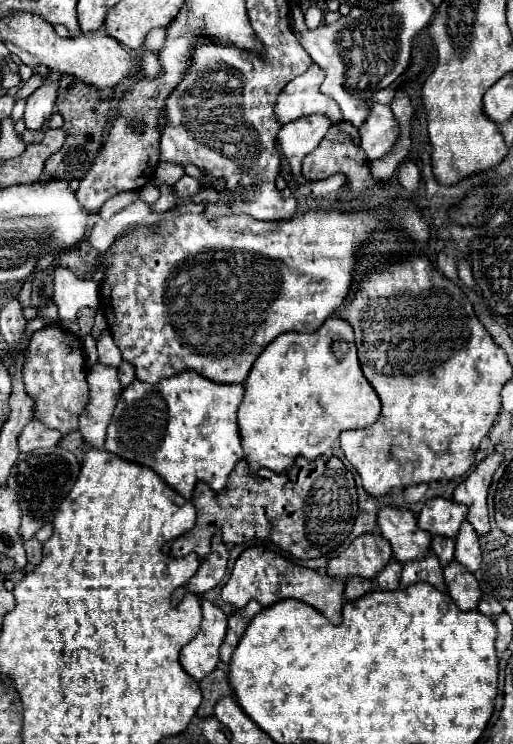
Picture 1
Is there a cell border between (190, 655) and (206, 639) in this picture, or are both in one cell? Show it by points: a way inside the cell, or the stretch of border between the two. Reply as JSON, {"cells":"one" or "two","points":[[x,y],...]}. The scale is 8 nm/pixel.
{"cells":"one","points":[[195,646]]}

